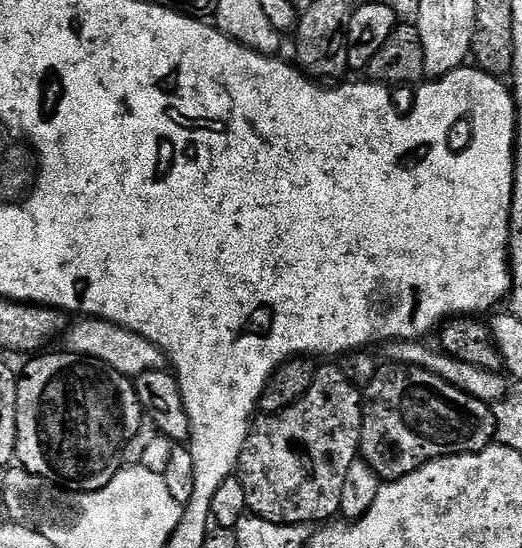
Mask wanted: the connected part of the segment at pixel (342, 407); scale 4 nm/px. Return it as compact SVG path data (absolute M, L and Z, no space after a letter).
M333 366L333 368L320 367L313 378L313 386L309 386L307 393L297 403L272 416L260 415L252 423L251 432L247 436L247 441L243 447L243 453L239 459L239 467L237 469L241 486L245 486L245 498L247 499L248 509L260 518L267 519L269 522L275 524L307 524L319 526L324 522L330 521L332 518L338 517L340 515L341 490L345 487L345 476L349 474L349 466L353 466L353 462L360 455L359 443L361 442L362 425L363 398L360 389L351 384L349 378L342 373L339 366Z

